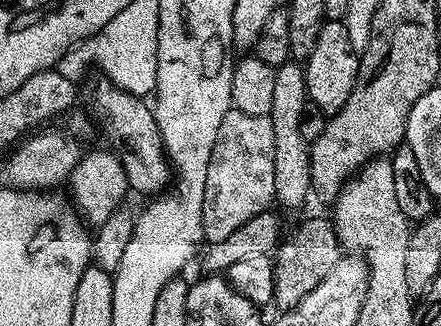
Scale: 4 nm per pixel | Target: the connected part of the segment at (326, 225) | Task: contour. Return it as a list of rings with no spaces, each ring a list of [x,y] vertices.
[[[328,217],[309,218],[293,235],[286,237],[275,252],[275,292],[277,310],[295,309],[301,300],[327,275],[342,258],[343,247],[337,239],[337,228]]]

